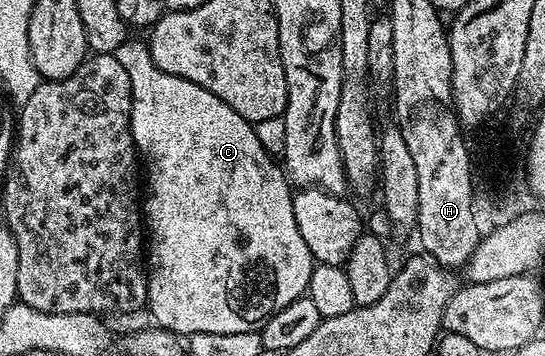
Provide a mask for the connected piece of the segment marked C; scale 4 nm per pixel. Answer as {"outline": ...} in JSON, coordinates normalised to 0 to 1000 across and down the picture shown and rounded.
{"outline":[[[237,107],[217,129],[209,152],[224,185],[231,185],[231,208],[239,208],[239,253],[242,256],[242,306],[239,309],[239,365],[250,402],[251,430],[272,458],[272,517],[268,506],[268,548],[261,562],[261,618],[268,632],[270,660],[275,666],[275,694],[268,708],[272,767],[272,848],[270,874],[279,874],[279,888],[292,919],[306,933],[321,933],[332,949],[352,944],[358,933],[371,938],[451,938],[468,933],[495,896],[517,860],[532,860],[549,831],[560,829],[565,795],[572,778],[576,733],[569,713],[569,691],[554,669],[547,646],[547,624],[539,607],[539,528],[523,494],[523,478],[501,441],[481,421],[481,399],[473,399],[468,357],[444,331],[407,275],[385,264],[371,242],[356,230],[341,230],[341,219],[327,219],[319,208],[305,208],[279,169],[270,121],[262,110]]]}

